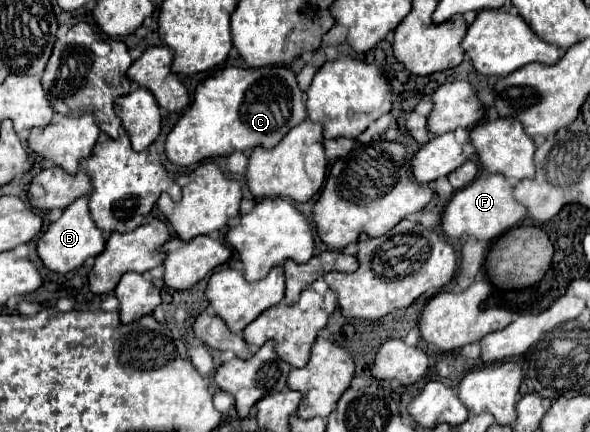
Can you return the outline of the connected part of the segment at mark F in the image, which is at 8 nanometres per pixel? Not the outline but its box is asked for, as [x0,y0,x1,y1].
[441,175,527,241]

